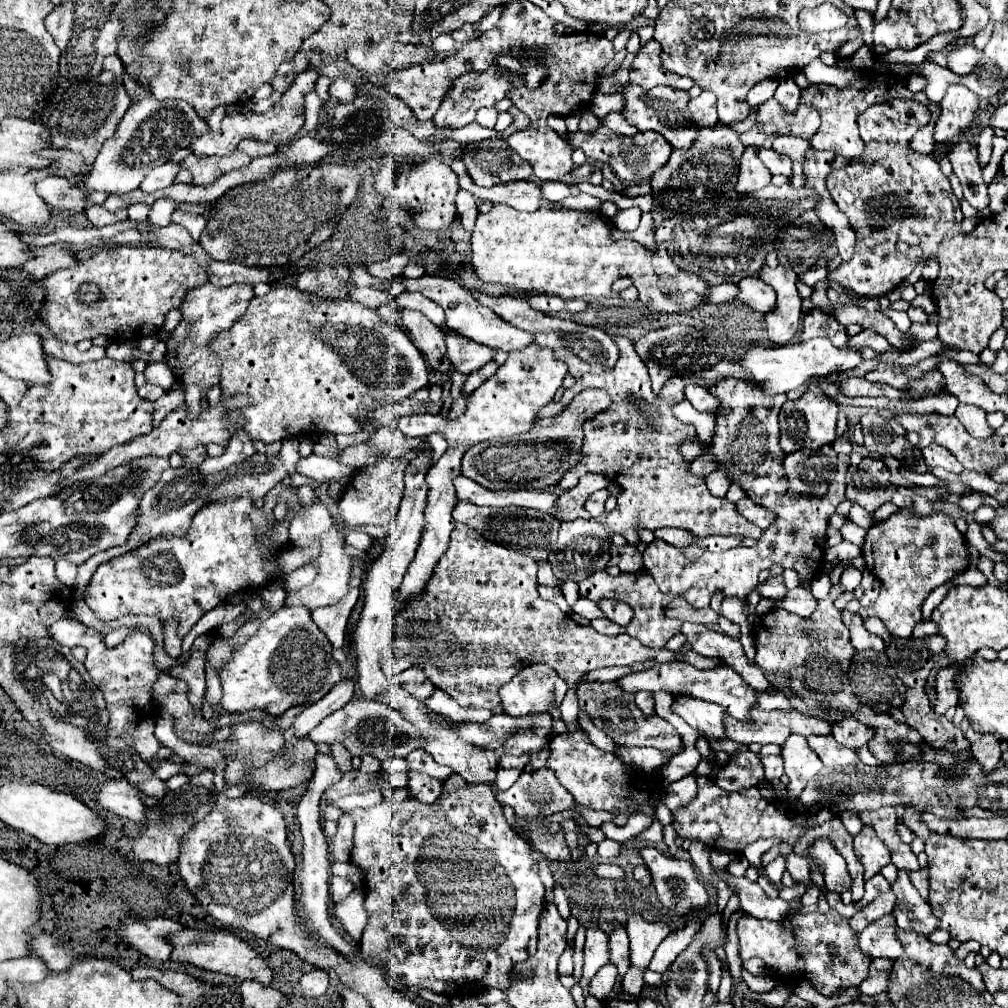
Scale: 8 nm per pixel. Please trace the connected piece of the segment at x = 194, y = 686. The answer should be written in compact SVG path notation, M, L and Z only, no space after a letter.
M200 635L194 641L194 651L188 663L182 667L170 669L170 675L176 675L178 679L184 679L188 683L188 699L192 701L194 707L202 707L204 699L204 689L206 689L206 679L204 679L204 665L206 665L206 649L214 641L214 635Z

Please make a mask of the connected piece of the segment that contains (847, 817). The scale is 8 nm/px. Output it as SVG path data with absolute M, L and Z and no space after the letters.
M844 811L844 813L840 813L840 819L842 819L844 827L846 827L846 829L848 829L852 835L856 835L856 833L860 831L860 827L862 827L862 821L860 821L860 817L858 817L856 813Z

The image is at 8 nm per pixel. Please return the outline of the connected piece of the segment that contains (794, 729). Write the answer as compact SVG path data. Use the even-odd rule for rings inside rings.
M752 711L752 721L736 721L734 717L724 717L724 729L728 729L728 739L736 743L776 743L782 745L790 733L800 733L805 738L810 735L830 735L830 723L818 717L806 717L798 711Z

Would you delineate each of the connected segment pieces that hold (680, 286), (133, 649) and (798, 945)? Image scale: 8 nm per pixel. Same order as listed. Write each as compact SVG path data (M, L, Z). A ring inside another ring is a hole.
M494 205L492 211L480 213L476 219L476 227L472 231L472 265L476 275L486 283L500 283L528 293L558 295L562 299L594 301L608 295L616 279L630 277L640 293L642 303L652 311L682 313L702 305L706 283L698 275L678 267L666 255L664 245L656 245L658 253L650 257L648 249L636 241L610 239L612 229L612 221L606 219L602 211L552 211L548 205L542 205L536 213L524 213L512 209L510 205Z
M60 619L56 621L56 625L50 625L50 637L66 647L86 647L88 657L86 657L86 669L92 677L92 681L96 683L96 687L104 693L106 705L108 705L108 713L110 715L110 723L108 723L108 733L122 737L128 745L132 745L138 755L152 767L158 765L156 753L160 749L158 739L154 737L154 723L158 717L158 709L154 707L152 699L150 699L150 691L152 685L156 681L156 677L160 675L160 671L154 667L154 641L148 633L140 633L134 631L132 635L126 637L124 643L120 643L114 649L108 649L102 641L102 633L84 627L82 623L74 623L68 619Z
M794 913L794 923L790 917L784 921L756 919L744 915L737 924L739 955L741 959L760 957L768 967L776 969L780 977L804 977L822 995L832 995L836 989L860 985L868 975L870 959L858 949L858 935L850 929L848 919L838 913Z

